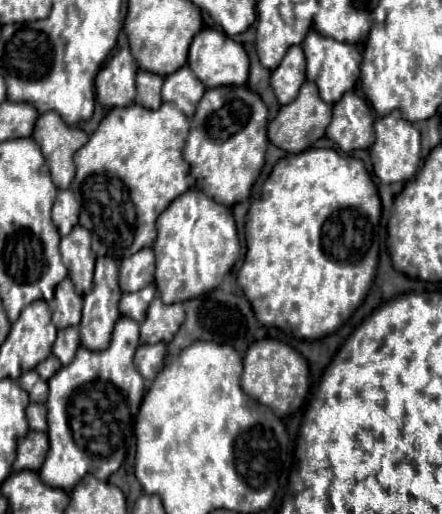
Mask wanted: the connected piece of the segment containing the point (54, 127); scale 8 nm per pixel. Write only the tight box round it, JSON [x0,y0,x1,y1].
[33,114,89,188]

